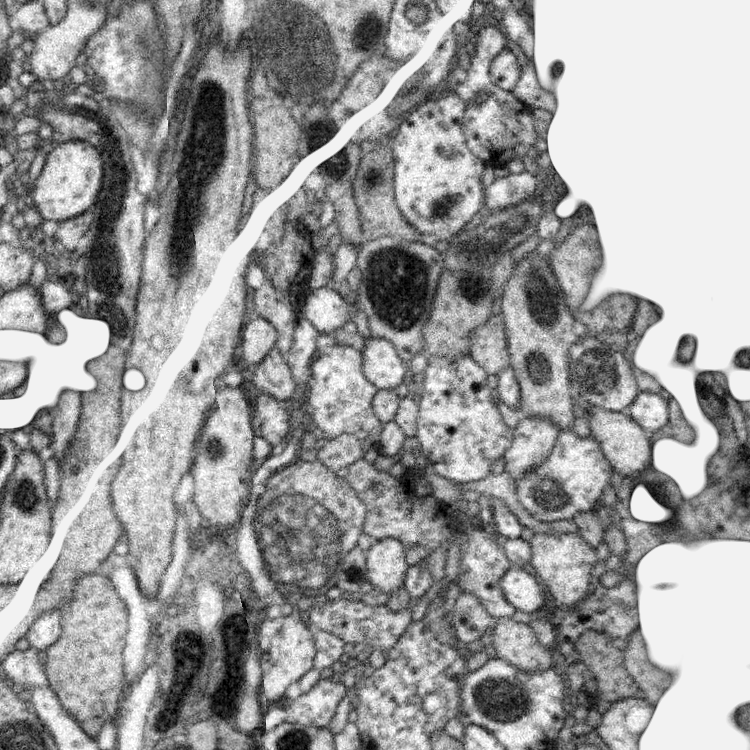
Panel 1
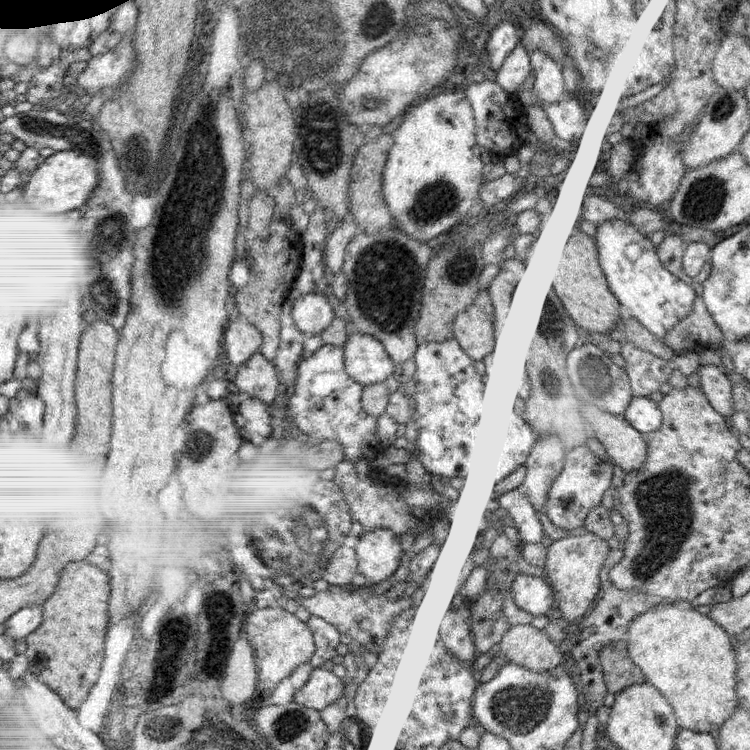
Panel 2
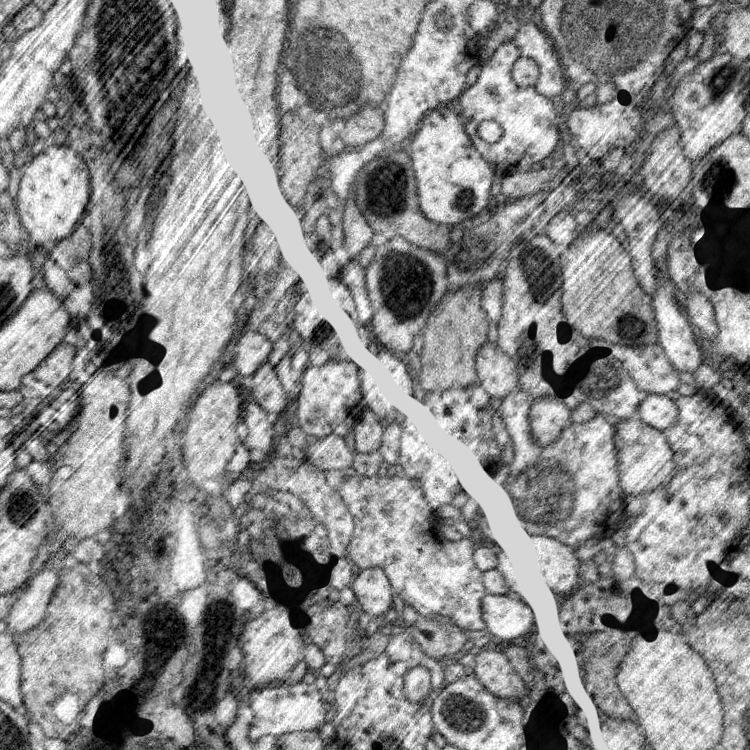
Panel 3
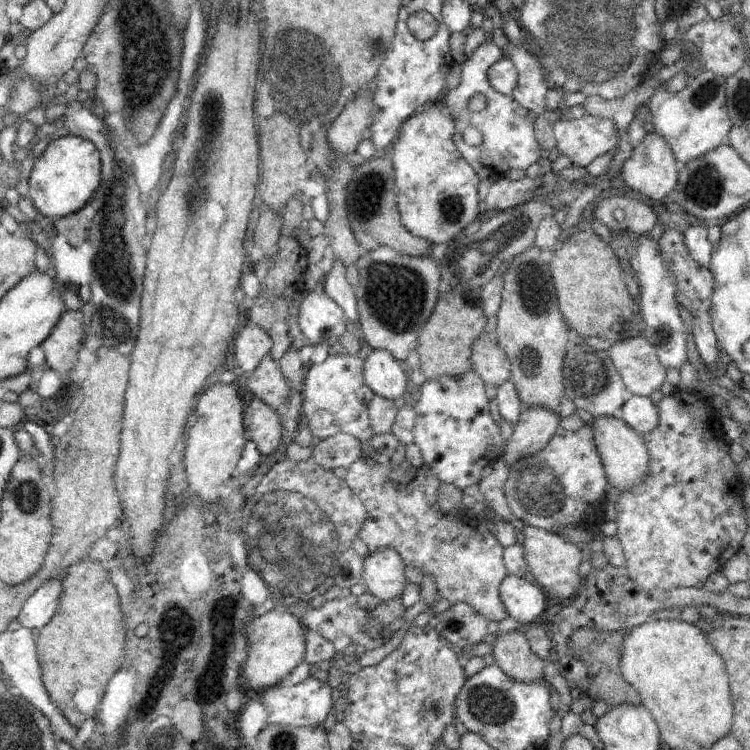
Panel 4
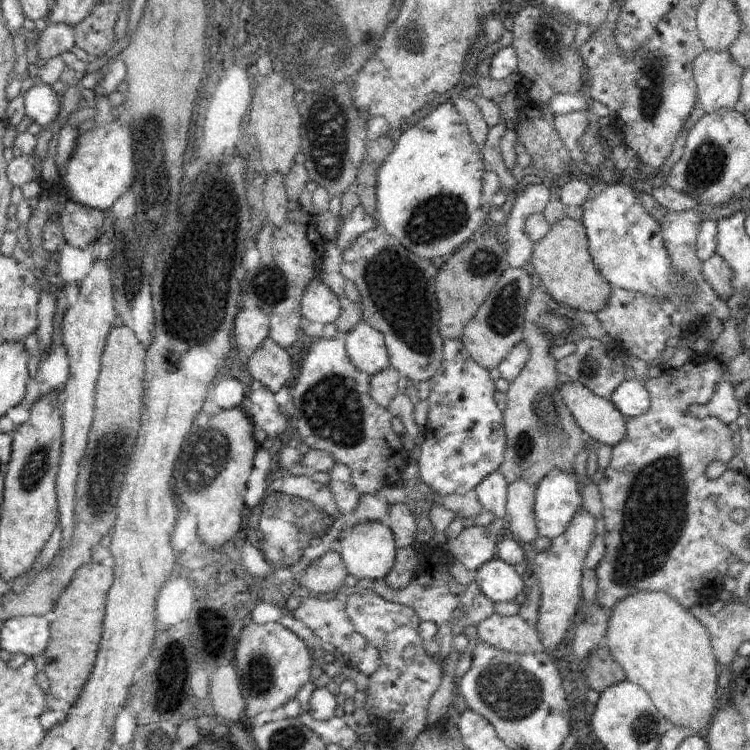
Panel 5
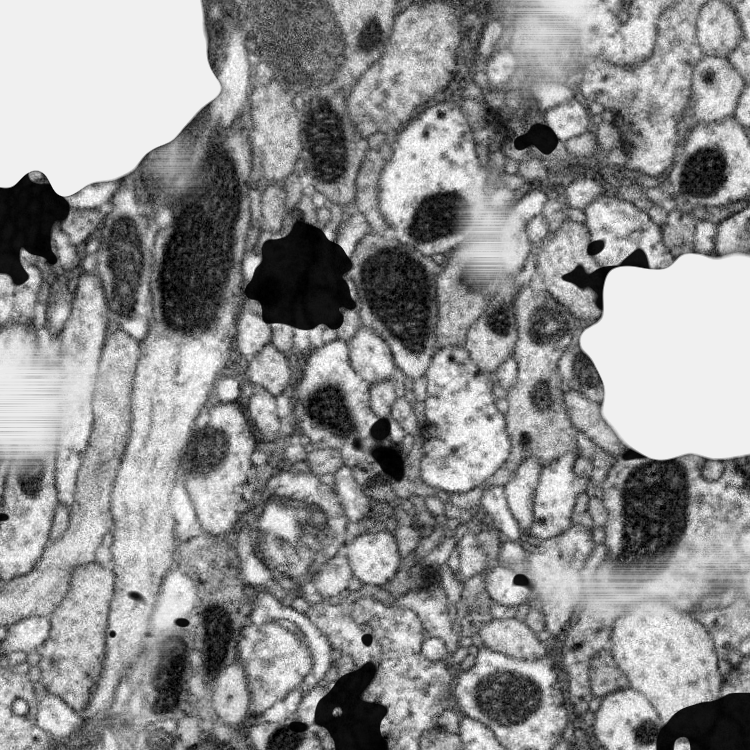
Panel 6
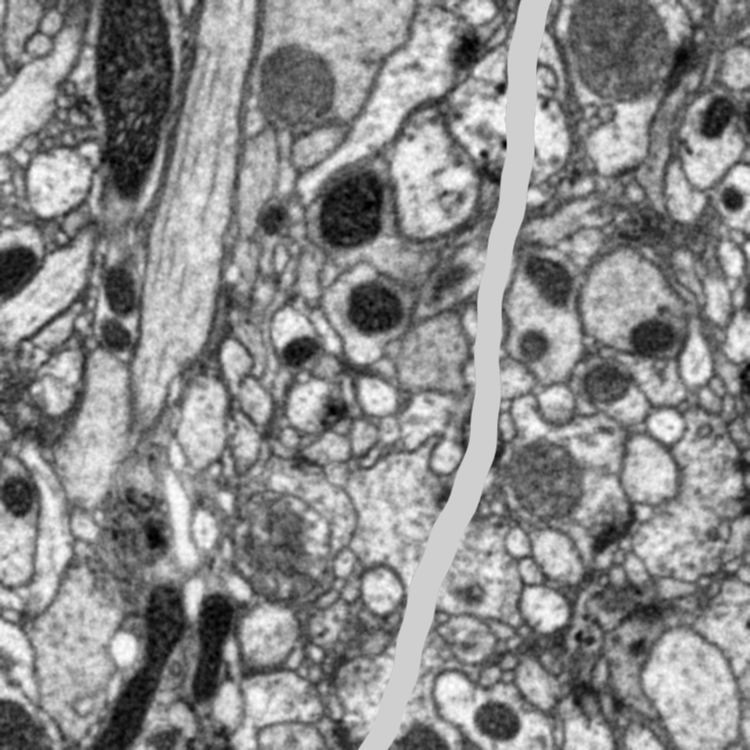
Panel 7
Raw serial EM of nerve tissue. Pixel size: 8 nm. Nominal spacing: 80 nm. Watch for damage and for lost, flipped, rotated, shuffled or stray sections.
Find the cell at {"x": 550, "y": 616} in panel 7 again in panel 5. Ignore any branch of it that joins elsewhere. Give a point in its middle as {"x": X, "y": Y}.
{"x": 499, "y": 580}

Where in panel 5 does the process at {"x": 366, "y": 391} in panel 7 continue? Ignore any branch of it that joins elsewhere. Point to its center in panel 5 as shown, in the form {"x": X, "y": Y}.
{"x": 366, "y": 345}

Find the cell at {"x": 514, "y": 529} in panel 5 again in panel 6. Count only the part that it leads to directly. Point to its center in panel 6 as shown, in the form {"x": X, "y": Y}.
{"x": 520, "y": 491}

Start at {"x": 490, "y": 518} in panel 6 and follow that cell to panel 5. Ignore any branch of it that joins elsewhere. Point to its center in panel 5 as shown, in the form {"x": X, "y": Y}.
{"x": 493, "y": 491}

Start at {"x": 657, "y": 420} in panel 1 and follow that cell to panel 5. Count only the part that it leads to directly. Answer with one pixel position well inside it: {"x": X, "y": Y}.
{"x": 631, "y": 398}

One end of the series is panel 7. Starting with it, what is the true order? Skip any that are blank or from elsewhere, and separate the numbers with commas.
7, 3, 4, 1, 2, 6, 5

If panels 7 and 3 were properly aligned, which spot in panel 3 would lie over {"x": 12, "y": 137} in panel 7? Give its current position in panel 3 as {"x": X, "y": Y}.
{"x": 4, "y": 130}

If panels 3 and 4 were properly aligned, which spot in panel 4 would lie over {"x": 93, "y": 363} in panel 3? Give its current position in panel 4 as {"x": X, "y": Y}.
{"x": 95, "y": 343}

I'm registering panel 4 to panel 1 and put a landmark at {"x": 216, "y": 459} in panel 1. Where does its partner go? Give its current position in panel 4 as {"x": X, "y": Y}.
{"x": 208, "y": 445}

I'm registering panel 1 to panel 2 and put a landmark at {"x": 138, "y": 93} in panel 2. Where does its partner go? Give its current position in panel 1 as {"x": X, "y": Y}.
{"x": 148, "y": 77}

